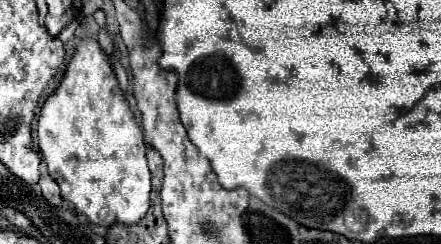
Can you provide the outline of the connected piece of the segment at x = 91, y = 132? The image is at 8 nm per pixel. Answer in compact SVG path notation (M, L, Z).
M82 39L64 69L58 89L46 99L38 123L38 147L46 159L48 173L62 189L62 199L80 215L96 225L138 223L150 205L150 171L146 165L146 145L142 129L136 123L128 101L108 63L108 55L96 39Z

